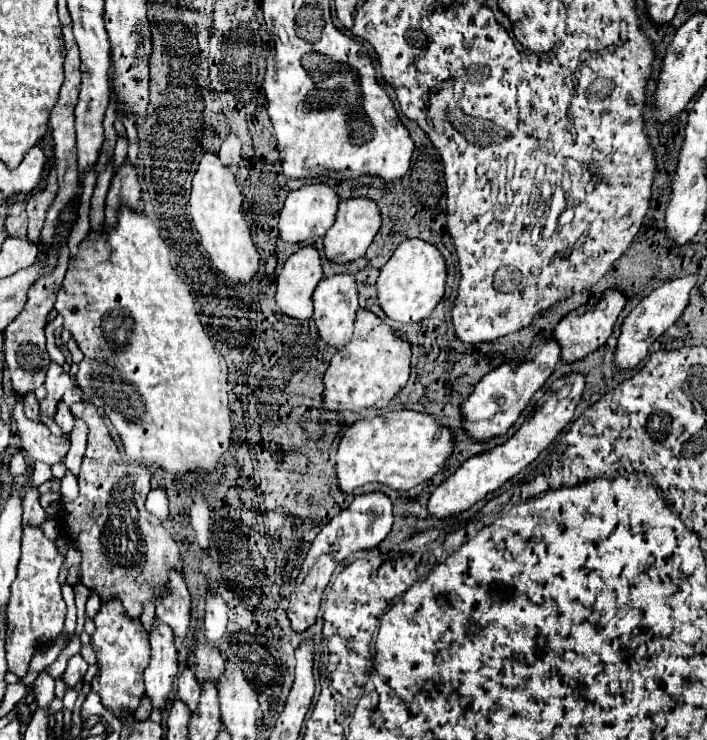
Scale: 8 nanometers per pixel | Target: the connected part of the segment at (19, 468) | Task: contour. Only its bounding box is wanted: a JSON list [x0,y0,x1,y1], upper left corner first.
[10,453,28,475]

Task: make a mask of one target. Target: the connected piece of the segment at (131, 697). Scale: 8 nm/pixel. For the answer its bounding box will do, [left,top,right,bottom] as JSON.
[92,597,150,717]

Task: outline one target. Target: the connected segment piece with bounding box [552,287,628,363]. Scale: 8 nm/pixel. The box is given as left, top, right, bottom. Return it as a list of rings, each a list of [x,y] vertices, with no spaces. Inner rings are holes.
[[[612,287],[608,291],[604,291],[602,299],[598,305],[582,305],[574,311],[570,311],[554,329],[554,339],[560,343],[562,347],[562,359],[572,363],[576,359],[582,359],[584,355],[596,351],[598,347],[602,347],[606,343],[606,339],[612,335],[612,329],[614,329],[614,323],[620,315],[620,311],[624,309],[624,305],[628,303],[628,295],[624,295],[618,287]]]

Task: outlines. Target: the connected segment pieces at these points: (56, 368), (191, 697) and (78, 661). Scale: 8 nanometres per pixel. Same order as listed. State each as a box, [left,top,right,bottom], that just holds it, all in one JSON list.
[[40,363,74,419],[178,669,200,711],[64,655,88,687]]

